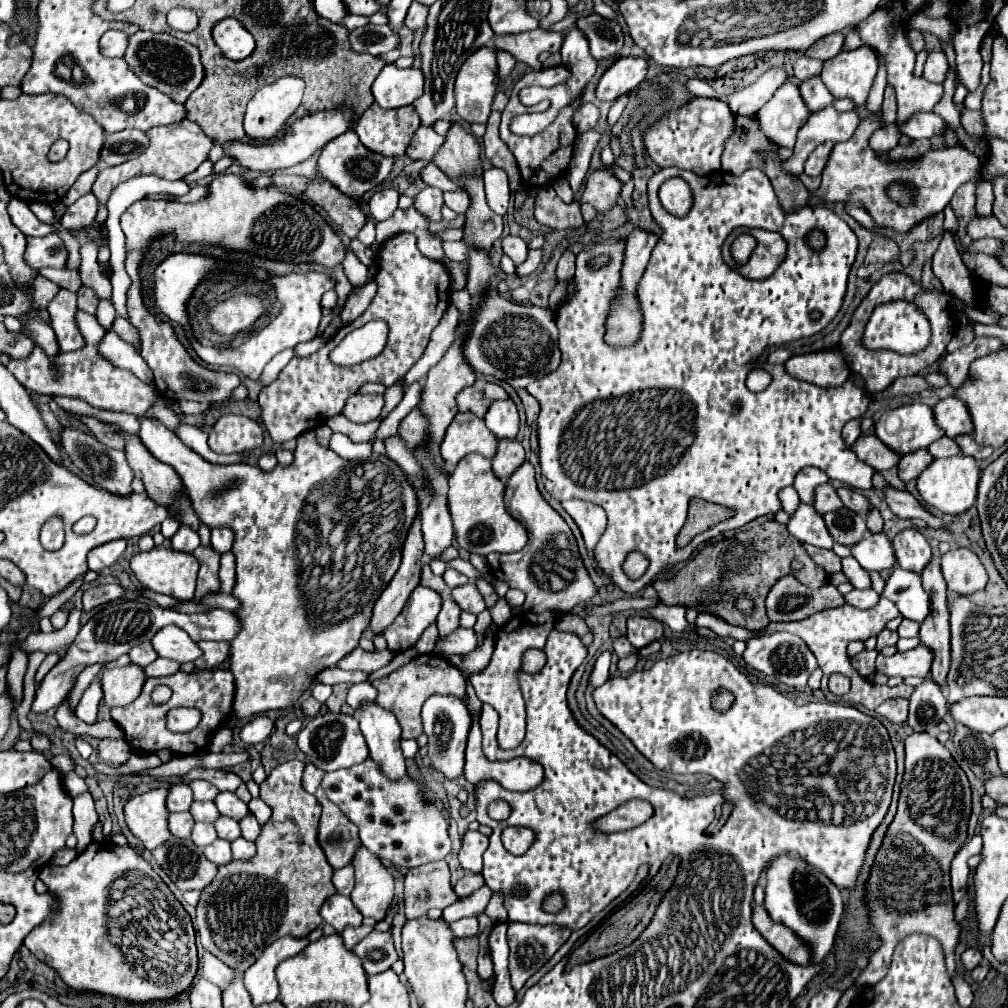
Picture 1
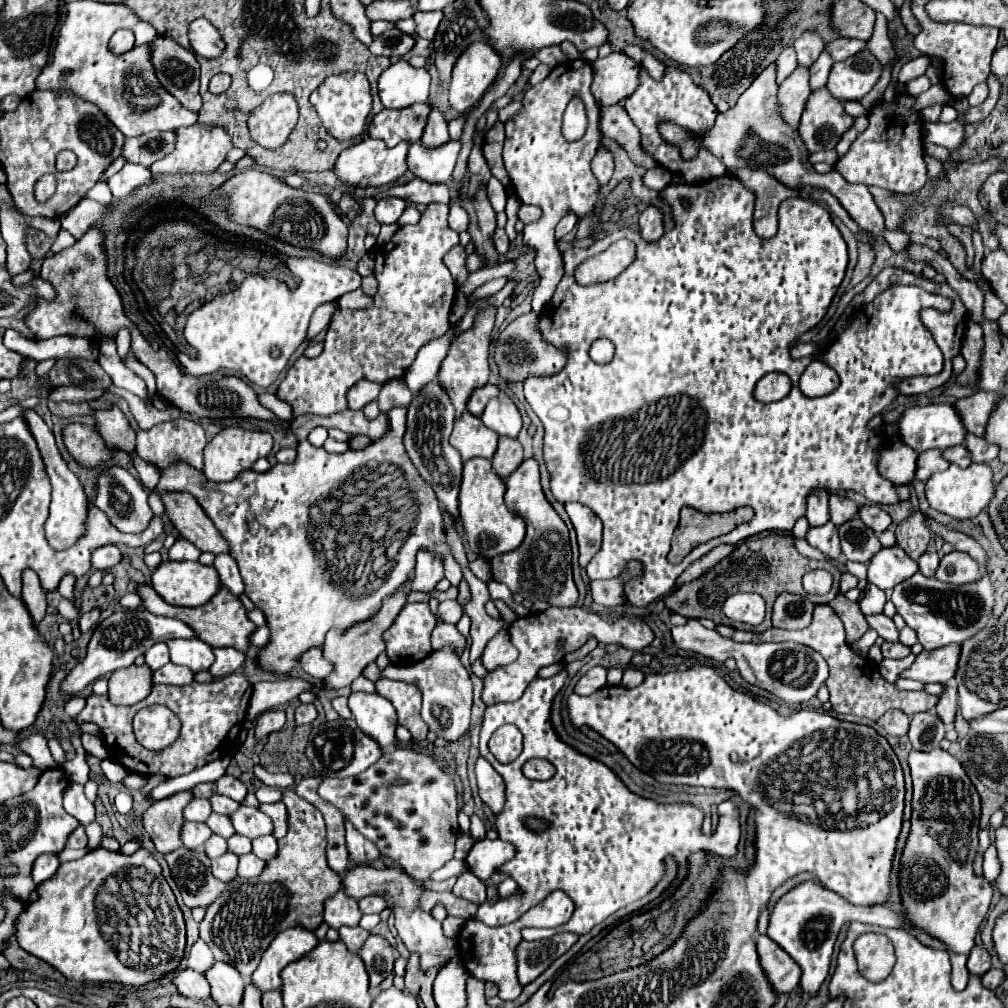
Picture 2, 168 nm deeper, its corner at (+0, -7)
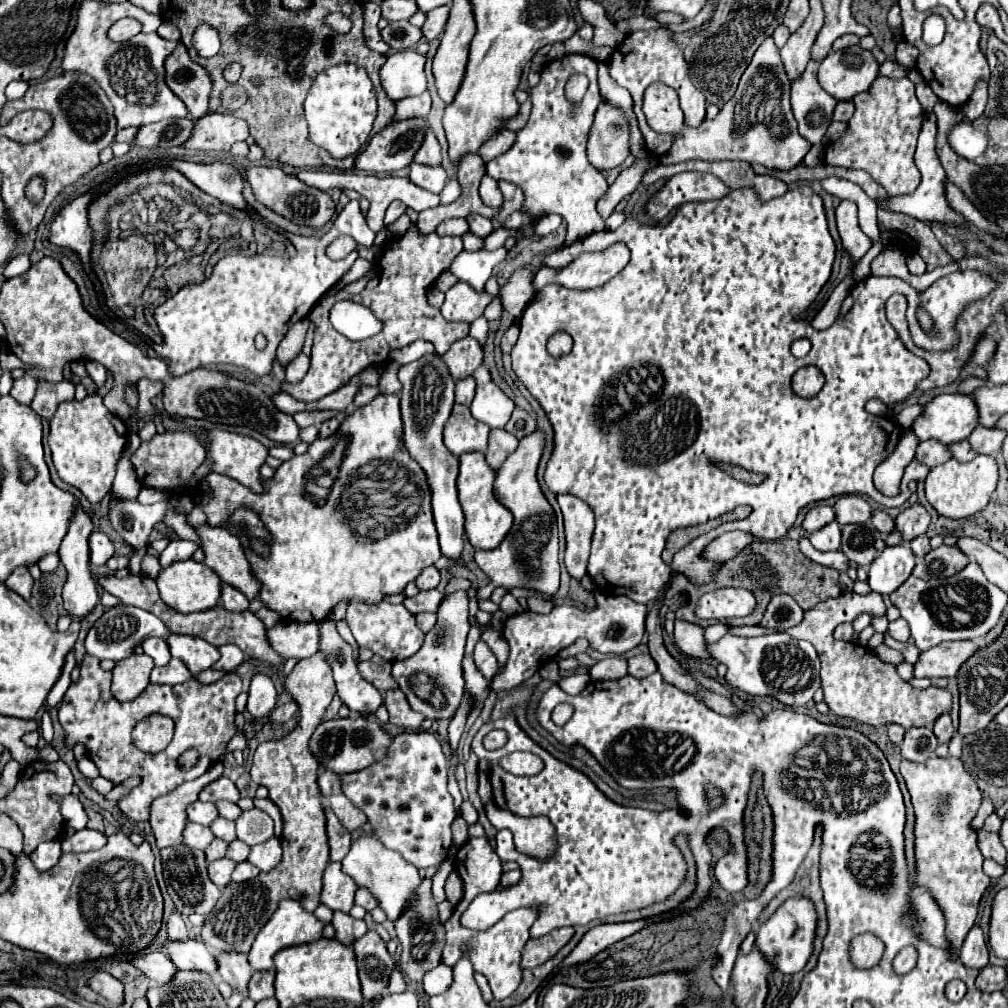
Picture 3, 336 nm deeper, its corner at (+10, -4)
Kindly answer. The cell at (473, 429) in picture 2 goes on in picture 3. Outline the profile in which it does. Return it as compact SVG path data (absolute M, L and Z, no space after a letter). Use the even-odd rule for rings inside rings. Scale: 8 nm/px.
M455 404L443 430L443 440L449 452L455 456L461 456L463 452L485 452L487 438L487 424L475 420L467 406Z

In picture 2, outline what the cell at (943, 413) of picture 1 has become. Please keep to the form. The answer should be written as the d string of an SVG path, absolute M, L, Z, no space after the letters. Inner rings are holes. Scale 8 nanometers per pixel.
M977 391L969 397L957 399L955 407L965 423L965 429L973 435L985 435L985 427L987 421L995 409L995 405L999 403L1001 395L999 393L987 393L987 391Z

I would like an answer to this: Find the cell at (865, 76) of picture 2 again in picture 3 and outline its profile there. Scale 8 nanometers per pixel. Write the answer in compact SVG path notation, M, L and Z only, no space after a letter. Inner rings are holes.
M857 44L839 52L829 52L819 66L819 84L835 100L851 100L855 94L869 88L877 78L877 70L879 62L873 54Z

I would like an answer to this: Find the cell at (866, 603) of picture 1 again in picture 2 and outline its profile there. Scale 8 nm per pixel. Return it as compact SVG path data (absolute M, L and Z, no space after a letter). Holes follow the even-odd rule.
M881 613L881 615L871 615L871 617L867 617L867 623L869 623L869 627L877 629L877 631L879 631L879 637L883 637L885 641L893 641L893 643L899 641L899 631L897 631L893 619L885 617L883 613Z

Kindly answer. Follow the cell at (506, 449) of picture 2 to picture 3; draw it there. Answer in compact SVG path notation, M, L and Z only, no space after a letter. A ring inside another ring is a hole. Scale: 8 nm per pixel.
M491 430L489 434L489 448L485 452L485 458L487 458L487 464L497 472L501 468L501 464L505 462L505 458L517 448L519 440L505 432L505 430Z

